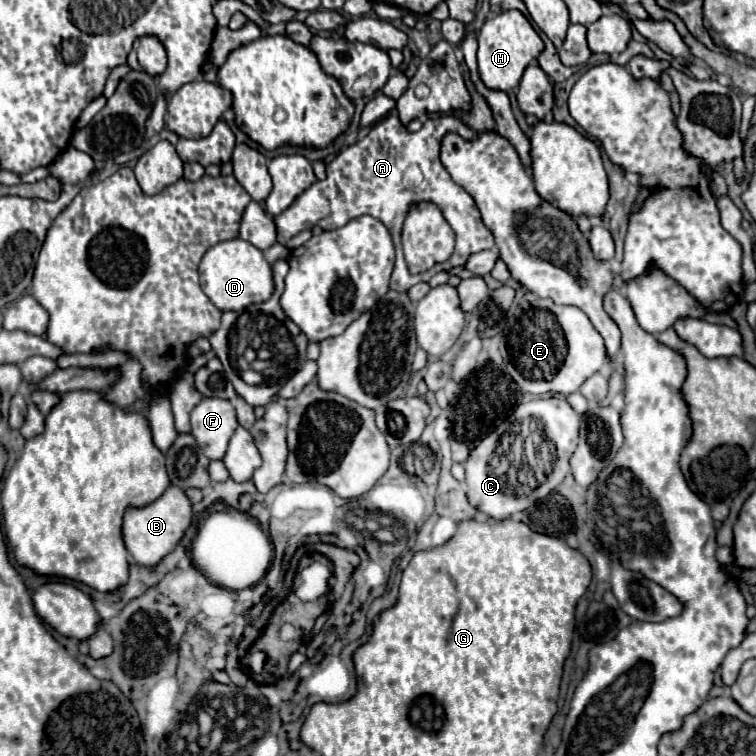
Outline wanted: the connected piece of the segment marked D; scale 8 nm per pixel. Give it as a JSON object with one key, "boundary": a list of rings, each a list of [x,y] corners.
{"boundary":[[[234,238],[234,240],[218,242],[204,254],[198,270],[200,270],[200,284],[204,294],[222,312],[228,310],[238,312],[240,308],[246,308],[250,304],[260,304],[268,300],[268,296],[272,296],[272,288],[274,288],[272,268],[266,262],[262,250],[248,244],[246,240]]]}

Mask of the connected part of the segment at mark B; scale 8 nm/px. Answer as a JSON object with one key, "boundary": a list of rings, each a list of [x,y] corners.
{"boundary":[[[170,486],[156,502],[148,504],[144,508],[128,508],[122,530],[124,530],[126,550],[130,552],[134,564],[146,566],[146,568],[156,568],[164,556],[168,556],[170,552],[176,550],[182,536],[190,528],[192,518],[194,518],[192,504],[186,498],[184,490],[180,490],[176,486]]]}

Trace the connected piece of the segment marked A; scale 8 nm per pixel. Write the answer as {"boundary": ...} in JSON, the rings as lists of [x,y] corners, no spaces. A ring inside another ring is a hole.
{"boundary":[[[396,114],[386,116],[384,120],[372,126],[366,138],[346,148],[336,160],[332,160],[326,166],[328,174],[326,180],[316,180],[308,190],[304,190],[294,200],[294,204],[288,210],[280,214],[280,220],[278,216],[274,218],[278,228],[278,242],[286,244],[298,232],[310,230],[314,226],[320,226],[322,230],[336,230],[342,228],[352,218],[364,214],[374,216],[382,220],[384,226],[390,230],[396,246],[396,266],[390,280],[390,288],[396,292],[408,292],[408,288],[412,288],[414,284],[428,282],[436,274],[436,272],[424,272],[412,276],[406,268],[404,254],[400,248],[400,232],[406,220],[406,212],[410,210],[412,204],[418,202],[436,204],[442,210],[442,214],[448,218],[448,224],[456,234],[456,250],[452,258],[446,264],[442,264],[442,270],[450,270],[452,266],[464,266],[468,262],[468,256],[494,248],[494,236],[484,226],[476,202],[468,192],[464,192],[464,188],[454,184],[454,180],[448,176],[448,170],[440,162],[440,140],[444,140],[448,132],[456,132],[468,142],[476,138],[476,134],[454,116],[428,118],[418,132],[408,132],[408,128],[400,122]],[[410,164],[416,164],[422,172],[420,186],[404,186],[404,172]]]}

